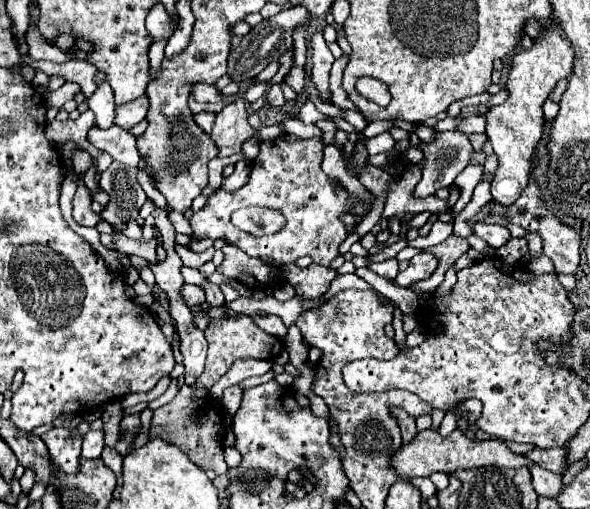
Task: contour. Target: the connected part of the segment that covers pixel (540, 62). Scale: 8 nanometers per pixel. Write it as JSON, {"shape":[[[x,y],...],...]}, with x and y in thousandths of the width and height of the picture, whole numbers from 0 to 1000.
{"shape":[[[942,33],[919,41],[922,65],[919,73],[905,77],[902,96],[888,96],[868,112],[858,159],[861,194],[824,222],[824,265],[837,289],[837,301],[847,312],[847,328],[834,352],[831,379],[841,395],[851,395],[851,403],[871,399],[881,387],[885,371],[895,363],[895,344],[902,328],[898,308],[912,277],[919,273],[919,250],[922,250],[919,202],[929,194],[929,183],[939,175],[939,167],[969,143],[973,96],[966,81],[959,81],[953,57],[939,45],[939,37]]]}

